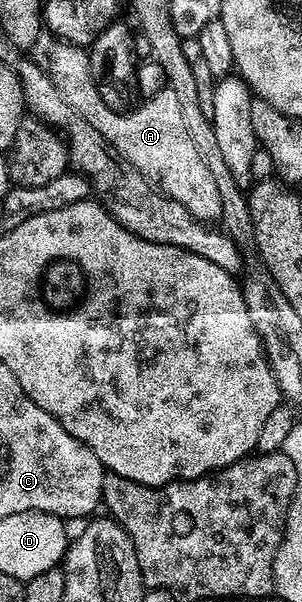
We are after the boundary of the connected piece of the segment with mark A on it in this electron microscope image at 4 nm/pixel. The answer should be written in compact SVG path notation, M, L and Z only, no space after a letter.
M55 42L51 53L47 56L45 71L50 76L53 86L73 106L73 110L105 142L111 145L116 156L129 162L142 176L157 186L158 191L170 200L176 200L185 206L189 214L200 222L218 221L221 214L221 197L217 194L217 186L213 182L213 174L201 162L193 138L185 131L185 121L181 118L181 102L173 98L147 98L140 108L132 112L114 112L103 101L100 85L91 73L91 57L86 47L66 42Z

